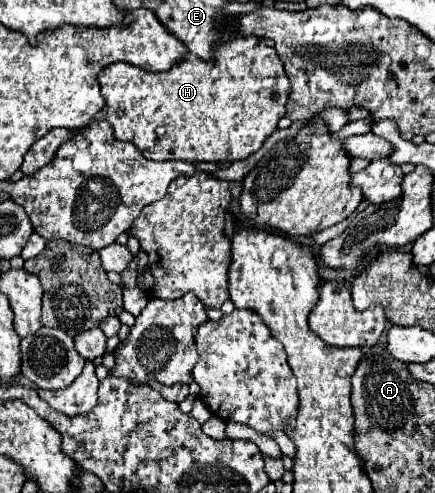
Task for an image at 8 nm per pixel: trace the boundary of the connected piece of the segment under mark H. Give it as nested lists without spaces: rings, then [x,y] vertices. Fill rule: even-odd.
[[[238,36],[238,38],[232,38],[230,42],[224,42],[222,46],[216,48],[214,58],[210,58],[210,60],[202,60],[202,58],[196,58],[194,54],[186,54],[168,72],[146,72],[146,70],[136,68],[132,64],[116,62],[116,64],[110,64],[110,66],[106,66],[102,70],[102,74],[98,76],[98,82],[100,82],[102,96],[106,100],[106,120],[112,124],[114,136],[118,140],[134,142],[134,146],[148,160],[186,160],[186,162],[234,162],[236,160],[244,160],[250,154],[254,154],[256,150],[260,150],[264,140],[276,130],[278,120],[286,114],[284,104],[288,100],[288,94],[290,94],[290,82],[288,82],[288,76],[284,74],[284,66],[280,62],[276,50],[272,46],[268,46],[268,44],[264,44],[262,40],[254,38],[254,36]]]

